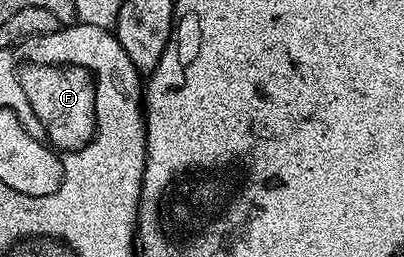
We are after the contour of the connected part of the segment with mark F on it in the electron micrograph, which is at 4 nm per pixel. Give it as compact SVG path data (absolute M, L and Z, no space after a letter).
M28 54L19 67L18 81L26 95L29 111L38 120L38 128L50 135L55 149L75 155L83 152L97 137L100 74L90 68L90 64L74 64L74 60L42 60L42 56Z

